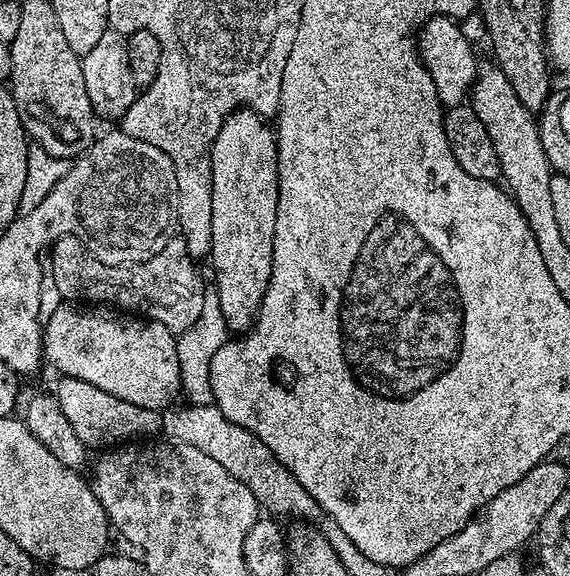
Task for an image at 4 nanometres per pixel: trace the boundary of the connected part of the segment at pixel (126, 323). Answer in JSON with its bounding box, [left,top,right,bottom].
[42,305,184,412]

